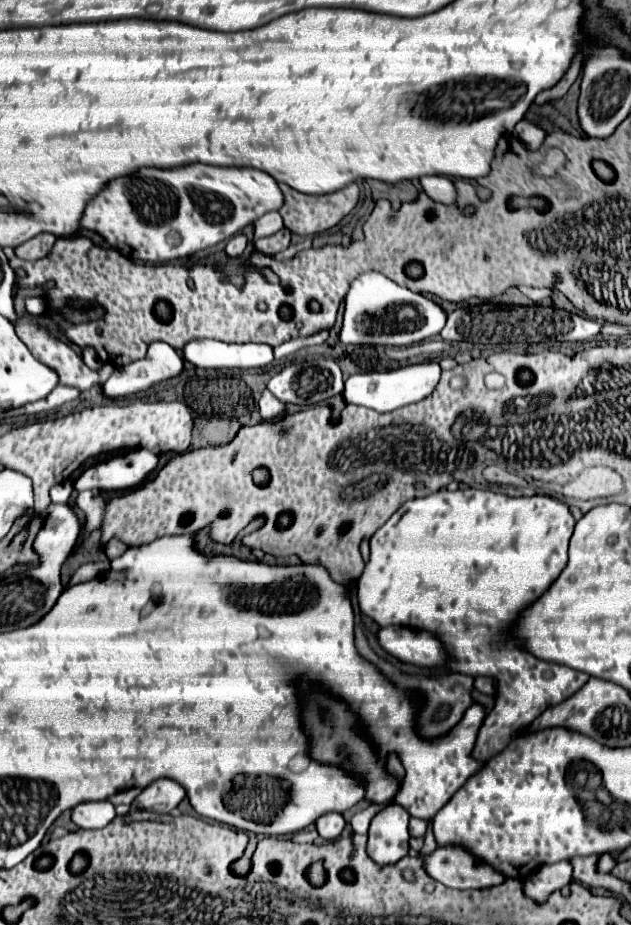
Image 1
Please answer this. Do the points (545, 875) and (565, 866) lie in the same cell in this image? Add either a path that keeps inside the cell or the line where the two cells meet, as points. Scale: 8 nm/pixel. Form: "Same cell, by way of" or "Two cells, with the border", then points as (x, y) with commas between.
Same cell, by way of (555, 868)

